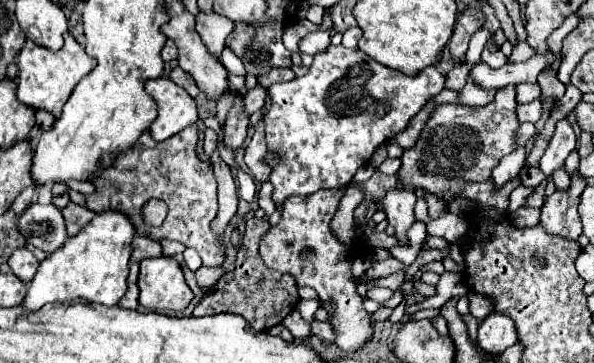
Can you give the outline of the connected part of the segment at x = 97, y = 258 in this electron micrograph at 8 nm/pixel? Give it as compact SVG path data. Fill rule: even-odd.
M111 209L97 213L75 237L69 237L61 249L41 261L23 299L25 309L41 309L45 303L65 303L73 299L117 305L127 291L133 237L135 227L125 213Z

